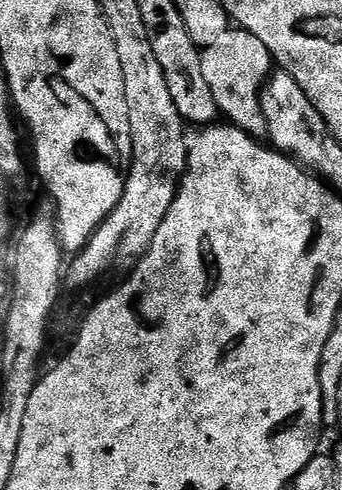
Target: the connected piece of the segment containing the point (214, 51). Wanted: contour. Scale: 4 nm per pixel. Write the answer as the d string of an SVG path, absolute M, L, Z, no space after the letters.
M241 29L226 31L218 41L202 51L204 81L208 81L208 89L212 89L212 97L219 112L225 118L227 115L230 118L227 120L233 126L255 137L266 135L266 123L262 119L260 106L260 88L271 71L272 60L268 49L264 49L264 41Z

